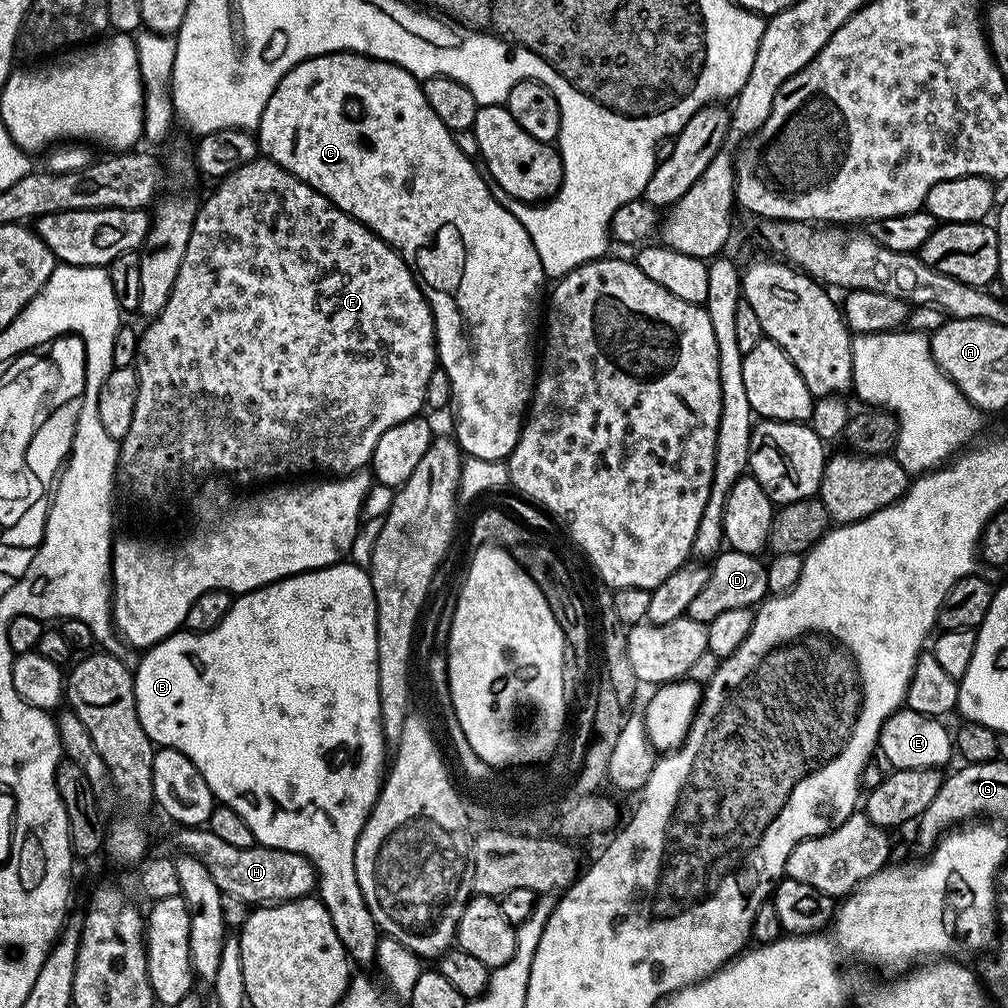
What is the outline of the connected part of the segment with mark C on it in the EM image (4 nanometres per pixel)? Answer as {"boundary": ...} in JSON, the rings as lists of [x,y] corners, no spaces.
{"boundary":[[[327,52],[324,56],[311,56],[309,60],[304,60],[290,69],[278,82],[274,94],[270,94],[270,102],[266,102],[266,110],[262,110],[260,115],[258,143],[261,153],[267,159],[282,166],[312,188],[318,189],[334,206],[341,208],[346,215],[353,216],[358,223],[365,224],[375,236],[379,236],[391,248],[395,248],[408,263],[416,277],[416,283],[420,285],[422,294],[428,300],[432,321],[436,324],[438,364],[446,370],[450,378],[452,404],[454,409],[456,408],[454,439],[460,445],[460,451],[465,457],[474,460],[507,461],[514,446],[518,446],[520,429],[524,426],[526,413],[532,402],[532,393],[536,390],[538,375],[536,327],[539,324],[541,327],[542,324],[540,295],[544,292],[543,284],[546,283],[546,277],[542,270],[542,262],[538,258],[538,250],[534,250],[534,242],[530,242],[530,234],[526,234],[522,222],[518,222],[518,218],[510,214],[507,203],[499,204],[496,201],[497,193],[490,187],[477,161],[462,154],[455,145],[453,132],[444,125],[442,118],[438,118],[438,114],[434,114],[434,110],[430,110],[430,102],[426,102],[421,81],[405,68],[391,64],[389,60],[374,60],[363,54]]]}

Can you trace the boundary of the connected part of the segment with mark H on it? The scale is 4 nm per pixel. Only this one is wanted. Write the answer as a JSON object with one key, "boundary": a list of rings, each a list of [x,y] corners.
{"boundary":[[[184,826],[179,831],[176,836],[179,851],[198,858],[210,870],[210,878],[214,878],[225,897],[245,900],[248,906],[267,906],[311,896],[317,887],[316,867],[302,854],[263,846],[230,846],[230,842],[218,838],[207,826]]]}

